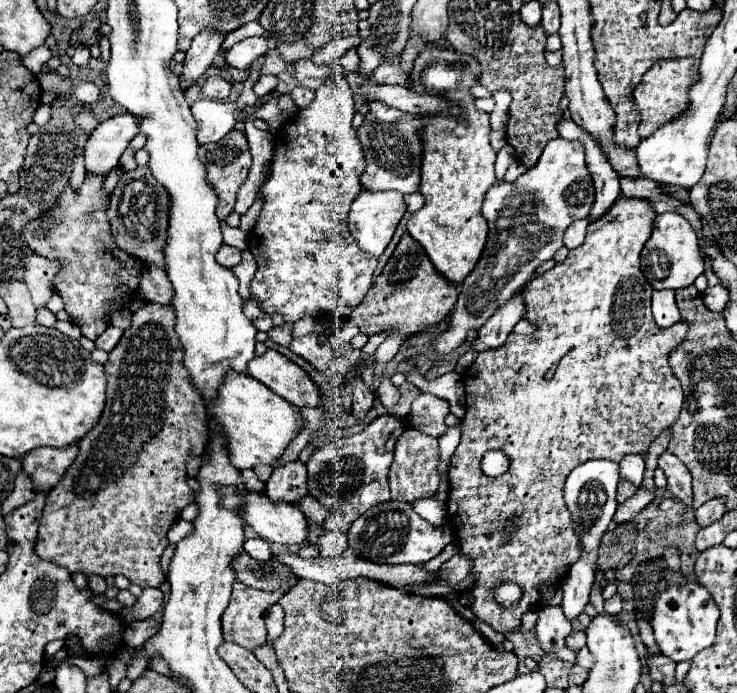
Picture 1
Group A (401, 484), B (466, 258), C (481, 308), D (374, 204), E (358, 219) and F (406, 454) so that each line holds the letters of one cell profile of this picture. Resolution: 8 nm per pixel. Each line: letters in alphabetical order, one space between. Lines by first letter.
A F
B
C
D E

